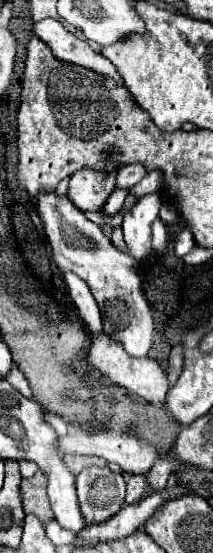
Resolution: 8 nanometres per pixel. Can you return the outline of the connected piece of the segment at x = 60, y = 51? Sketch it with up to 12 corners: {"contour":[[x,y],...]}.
{"contour":[[58,20],[36,22],[34,34],[64,62],[122,82],[116,68]]}

